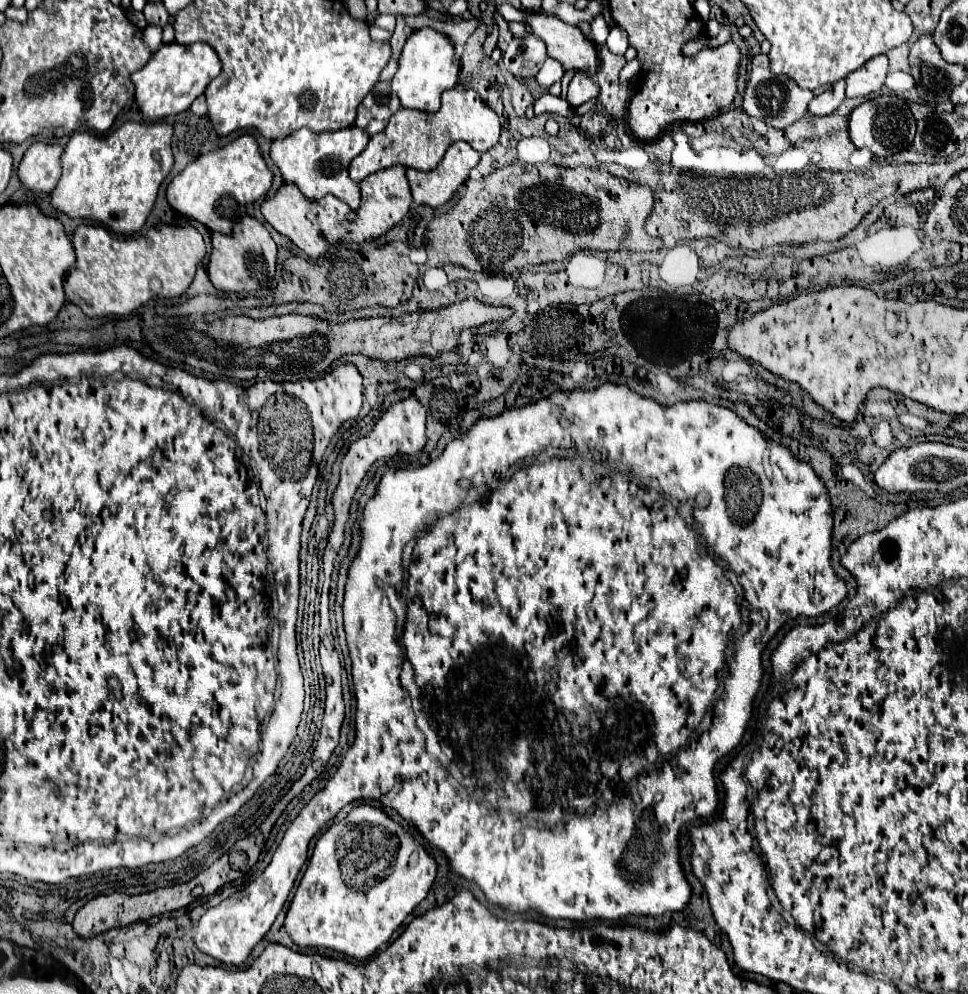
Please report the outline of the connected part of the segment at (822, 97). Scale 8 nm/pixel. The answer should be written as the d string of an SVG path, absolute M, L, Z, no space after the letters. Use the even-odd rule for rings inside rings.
M844 79L834 83L830 89L826 89L820 95L814 95L814 99L808 103L808 111L812 115L830 115L838 105L844 101Z

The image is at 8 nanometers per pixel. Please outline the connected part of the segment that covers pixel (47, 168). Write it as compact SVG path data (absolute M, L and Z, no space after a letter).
M36 141L24 153L18 177L24 187L38 193L52 193L60 179L60 155L64 153L62 145L50 145Z

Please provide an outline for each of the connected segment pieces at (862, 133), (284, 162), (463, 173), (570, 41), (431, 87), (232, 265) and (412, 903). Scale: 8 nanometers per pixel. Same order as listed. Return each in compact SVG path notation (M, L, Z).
M878 95L862 105L854 107L848 115L848 135L854 147L866 147L874 157L894 155L912 145L916 133L916 119L910 113L910 107L898 95Z
M352 125L342 131L320 131L314 133L310 129L300 129L284 139L272 141L270 157L280 167L284 181L300 185L300 191L308 199L320 199L324 195L334 195L348 203L352 209L360 205L360 183L354 183L348 177L348 167L356 155L364 151L370 137L364 129Z
M456 141L448 147L444 159L432 171L408 169L408 181L412 197L420 205L440 207L444 205L456 189L468 179L472 167L480 161L480 153L464 141Z
M532 13L528 17L528 25L546 43L548 55L560 61L564 69L580 69L588 73L588 77L596 75L596 45L576 25L568 25L558 17L546 13Z
M432 27L416 29L400 55L400 69L392 79L392 91L398 95L402 107L420 109L420 111L438 111L440 109L440 95L446 89L452 89L458 83L460 73L460 57L454 51L450 39Z
M246 215L236 223L230 235L212 233L212 255L208 261L208 273L218 291L246 293L268 287L276 273L276 243L268 229L254 217Z
M372 805L354 807L344 821L328 827L316 841L304 877L294 893L286 913L286 931L300 947L326 947L354 959L368 959L378 947L390 941L392 933L412 913L412 909L428 895L438 865L426 849L404 831L400 823L390 819L382 809Z

